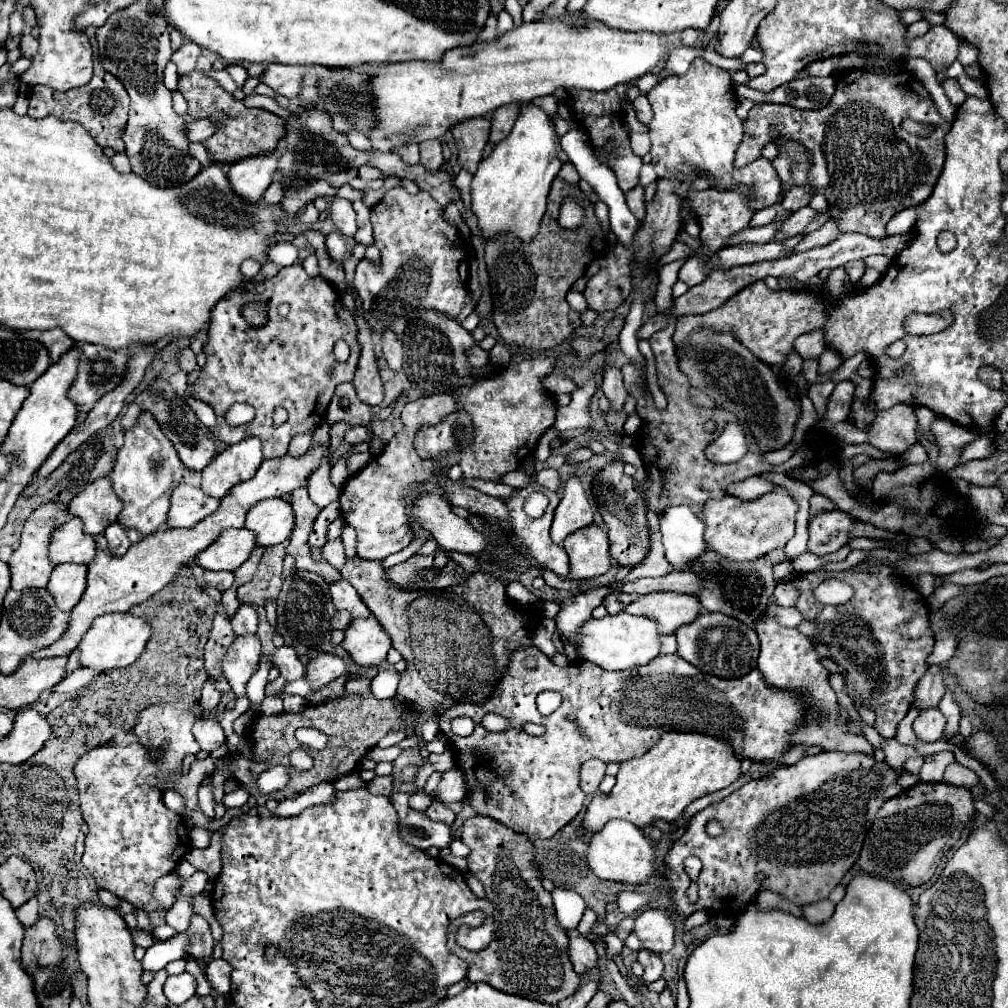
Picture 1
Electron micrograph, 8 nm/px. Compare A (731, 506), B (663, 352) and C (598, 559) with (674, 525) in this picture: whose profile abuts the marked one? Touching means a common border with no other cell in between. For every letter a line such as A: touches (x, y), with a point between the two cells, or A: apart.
A: touches (703, 531)
B: touches (682, 504)
C: apart

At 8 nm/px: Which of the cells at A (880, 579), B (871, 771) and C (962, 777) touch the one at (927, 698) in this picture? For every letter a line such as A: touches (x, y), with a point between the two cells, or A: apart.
A: touches (916, 683)
B: apart
C: apart

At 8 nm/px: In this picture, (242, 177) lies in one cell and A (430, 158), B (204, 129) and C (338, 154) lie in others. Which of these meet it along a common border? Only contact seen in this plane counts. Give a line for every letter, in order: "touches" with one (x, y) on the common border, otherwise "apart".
A: apart
B: apart
C: touches (279, 160)

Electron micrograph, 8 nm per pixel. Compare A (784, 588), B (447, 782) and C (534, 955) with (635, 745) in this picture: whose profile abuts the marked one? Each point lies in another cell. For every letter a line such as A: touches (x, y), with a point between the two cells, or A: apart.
A: apart
B: touches (464, 781)
C: touches (506, 826)

